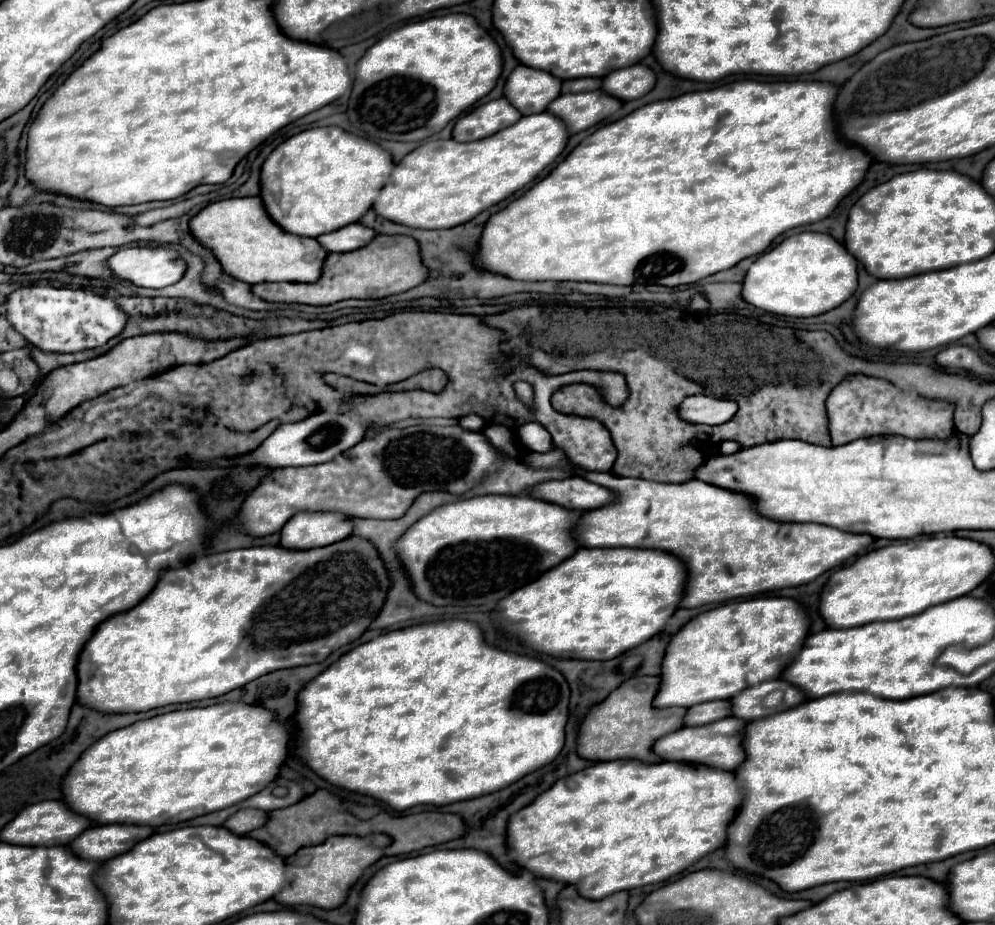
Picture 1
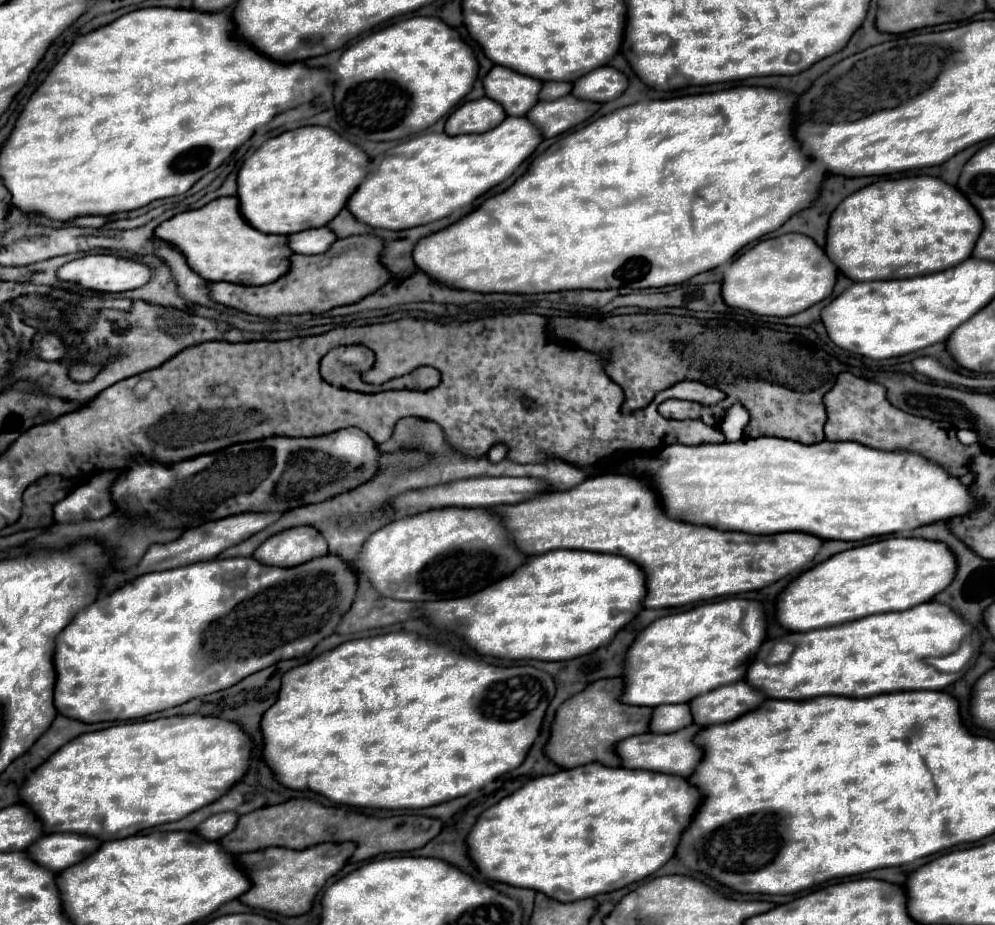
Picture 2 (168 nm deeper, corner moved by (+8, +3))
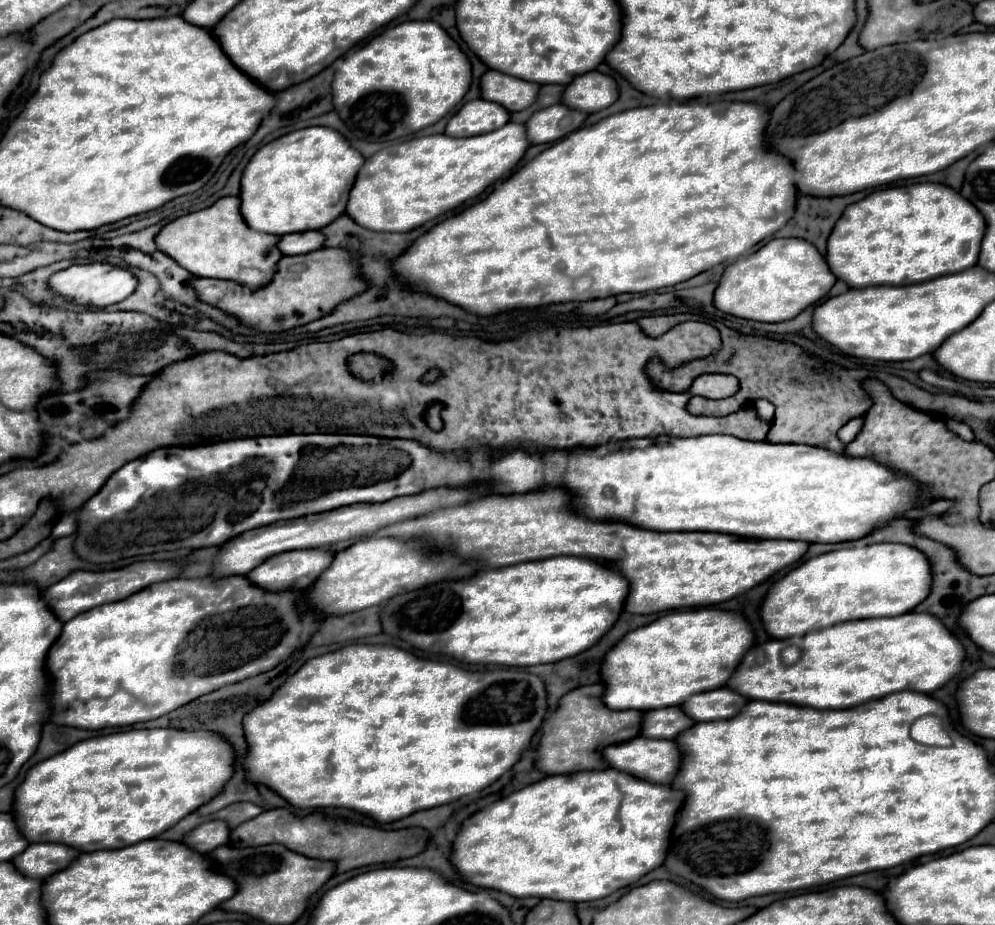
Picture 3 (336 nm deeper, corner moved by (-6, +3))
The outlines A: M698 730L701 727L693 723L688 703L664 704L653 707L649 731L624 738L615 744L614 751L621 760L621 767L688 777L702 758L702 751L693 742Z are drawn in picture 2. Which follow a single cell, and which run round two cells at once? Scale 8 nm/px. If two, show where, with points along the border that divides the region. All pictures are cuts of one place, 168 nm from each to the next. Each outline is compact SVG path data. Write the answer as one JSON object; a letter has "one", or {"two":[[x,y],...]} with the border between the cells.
{"A":{"two":[[692,723],[682,729],[667,733],[648,731]]}}

